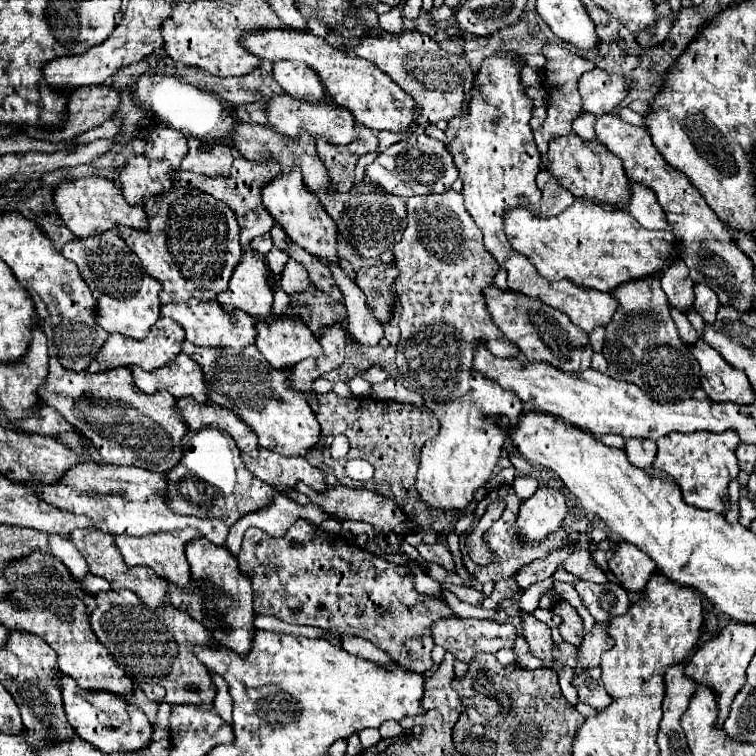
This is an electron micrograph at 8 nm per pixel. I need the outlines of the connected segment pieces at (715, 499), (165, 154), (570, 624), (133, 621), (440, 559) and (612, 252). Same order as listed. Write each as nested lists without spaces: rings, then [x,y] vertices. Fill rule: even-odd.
[[[693,431],[693,435],[667,435],[665,439],[657,439],[657,457],[653,467],[671,475],[681,487],[685,503],[709,509],[715,513],[723,513],[723,499],[727,495],[727,483],[737,477],[737,457],[735,447],[739,445],[735,431],[709,433],[709,431]]]
[[[153,125],[145,137],[145,153],[149,159],[169,159],[173,169],[179,169],[179,163],[187,153],[187,139],[181,131]]]
[[[559,599],[553,605],[553,611],[555,611],[555,615],[561,617],[559,631],[561,631],[563,641],[573,643],[575,647],[579,647],[581,641],[583,641],[583,623],[581,623],[581,617],[579,617],[577,609],[571,607],[565,599]]]
[[[129,589],[101,591],[95,595],[97,607],[91,611],[91,627],[97,639],[109,649],[115,661],[129,671],[135,685],[157,703],[187,703],[187,705],[209,705],[215,699],[215,685],[211,683],[209,671],[193,655],[193,645],[209,645],[209,631],[195,621],[189,613],[161,605],[157,609],[141,603]],[[195,685],[197,691],[187,689]]]
[[[443,543],[417,545],[417,551],[419,551],[419,555],[421,555],[425,561],[429,561],[429,563],[439,563],[441,567],[445,567],[445,569],[449,569],[449,571],[455,569],[451,551],[449,551],[447,545],[443,545]]]
[[[575,201],[557,217],[535,217],[525,207],[505,213],[505,233],[515,251],[527,255],[549,281],[569,279],[597,291],[613,291],[617,285],[653,275],[663,259],[675,253],[671,231],[647,231],[627,211],[609,211],[597,203]]]

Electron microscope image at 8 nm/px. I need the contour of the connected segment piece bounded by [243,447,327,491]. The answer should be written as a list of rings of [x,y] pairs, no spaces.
[[[259,447],[259,457],[243,457],[243,463],[265,483],[277,485],[281,489],[293,489],[297,481],[307,483],[315,491],[325,491],[325,473],[311,467],[305,457],[287,457],[269,451],[267,447]]]

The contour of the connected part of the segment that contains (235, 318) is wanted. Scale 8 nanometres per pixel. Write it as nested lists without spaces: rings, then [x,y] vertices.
[[[189,299],[185,303],[167,303],[161,307],[161,317],[169,317],[177,321],[185,333],[187,341],[199,345],[199,347],[233,347],[243,349],[245,345],[255,341],[255,327],[253,317],[245,315],[241,311],[229,311],[225,313],[225,307],[221,307],[219,301],[197,301]]]

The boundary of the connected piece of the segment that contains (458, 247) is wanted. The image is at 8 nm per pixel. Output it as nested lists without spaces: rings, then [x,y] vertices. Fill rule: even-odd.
[[[453,189],[439,195],[407,199],[407,229],[403,231],[403,239],[393,245],[393,255],[395,265],[399,267],[395,289],[403,305],[403,315],[399,321],[401,339],[397,345],[397,367],[407,385],[423,395],[425,405],[437,415],[441,423],[439,435],[427,441],[421,449],[421,463],[415,487],[419,491],[419,497],[429,507],[465,513],[473,503],[475,491],[491,479],[501,455],[501,447],[507,437],[507,433],[501,431],[501,427],[497,427],[495,423],[491,423],[487,415],[507,415],[509,423],[515,425],[519,413],[523,411],[521,401],[511,391],[505,391],[497,383],[491,383],[489,379],[481,377],[471,369],[471,349],[477,339],[483,339],[491,353],[497,357],[511,357],[519,353],[519,349],[509,339],[505,339],[501,331],[493,325],[485,309],[485,301],[481,297],[483,287],[493,283],[499,265],[493,259],[493,255],[485,251],[481,231],[463,207],[463,195],[455,193]]]

